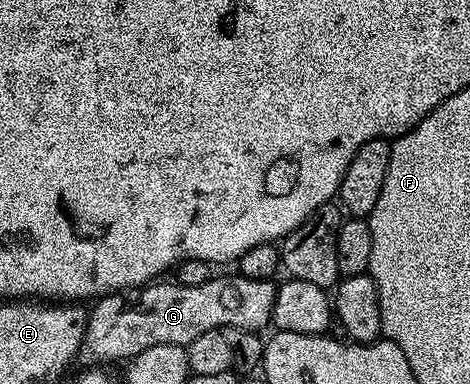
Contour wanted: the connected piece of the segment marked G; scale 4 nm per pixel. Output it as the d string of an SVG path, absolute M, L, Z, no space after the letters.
M233 273L233 275L224 275L221 279L215 279L215 277L209 277L203 281L197 281L193 284L186 283L183 281L177 281L177 283L160 283L164 281L153 281L143 288L139 292L140 295L140 307L128 307L124 311L124 295L120 293L113 293L97 298L95 302L91 304L90 310L88 311L88 328L84 334L84 344L80 346L79 358L85 359L85 364L92 365L108 365L104 363L110 363L114 359L124 359L123 361L131 360L133 357L141 355L146 349L150 349L154 345L159 343L173 343L182 348L187 348L190 341L194 341L194 337L199 337L200 334L206 333L207 331L214 331L217 329L223 329L226 327L241 327L247 331L259 332L260 327L268 327L272 322L272 310L274 309L274 301L276 300L276 289L277 284L272 279L251 279L245 275L239 273Z

